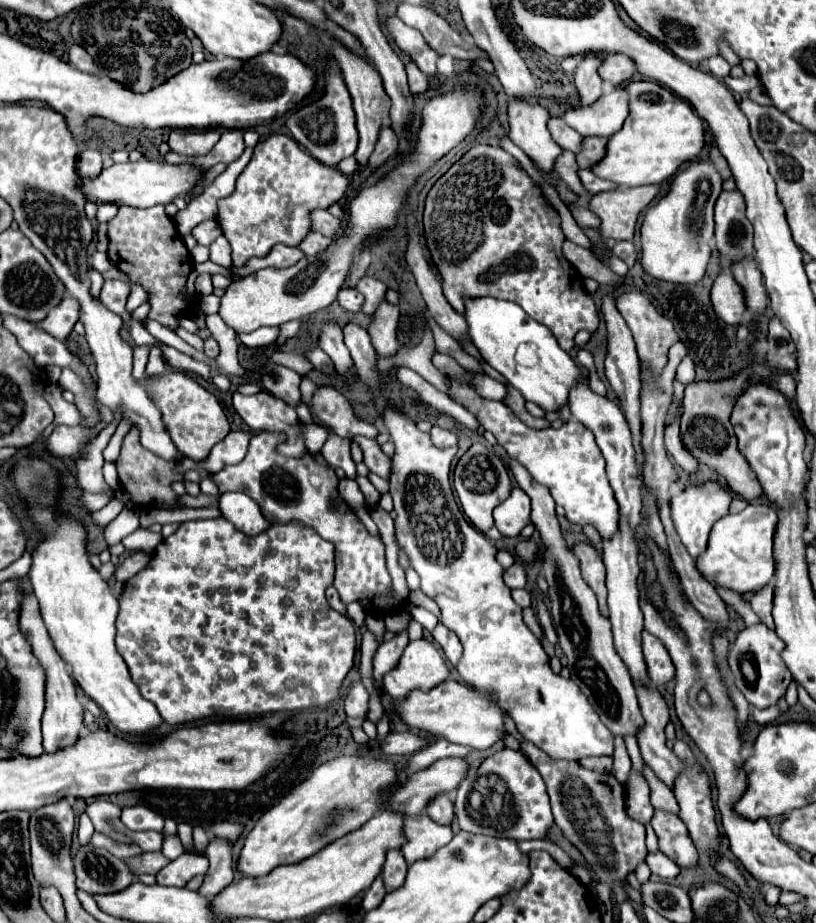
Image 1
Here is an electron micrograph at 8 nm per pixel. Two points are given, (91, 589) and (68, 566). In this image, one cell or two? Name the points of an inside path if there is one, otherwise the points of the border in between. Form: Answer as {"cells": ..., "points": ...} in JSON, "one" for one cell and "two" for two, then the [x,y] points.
{"cells":"one","points":[[79,577]]}

